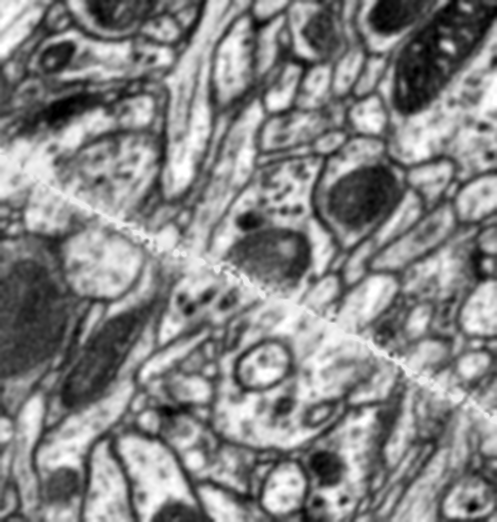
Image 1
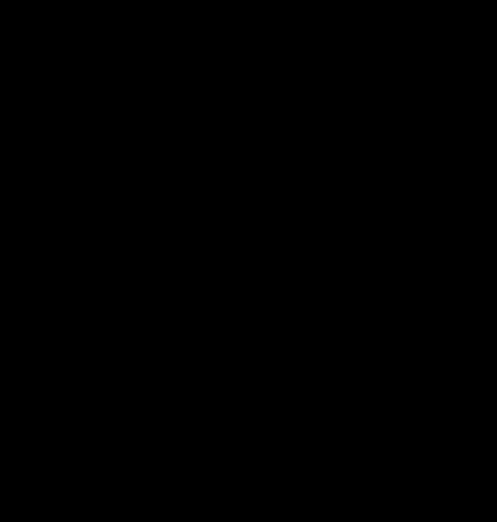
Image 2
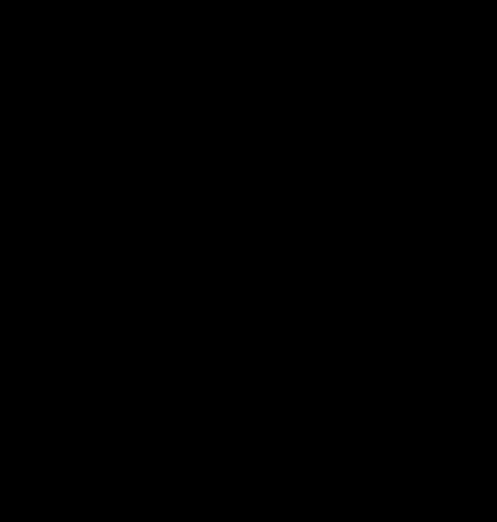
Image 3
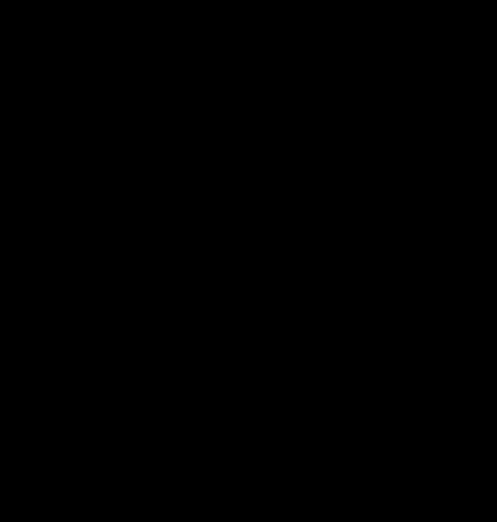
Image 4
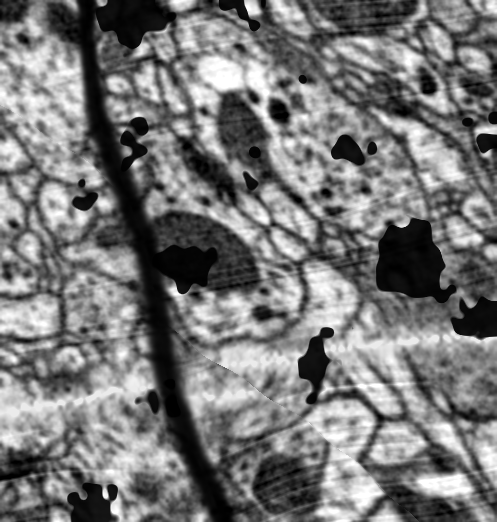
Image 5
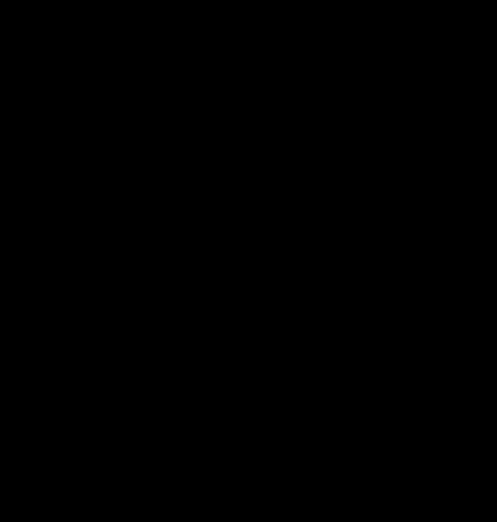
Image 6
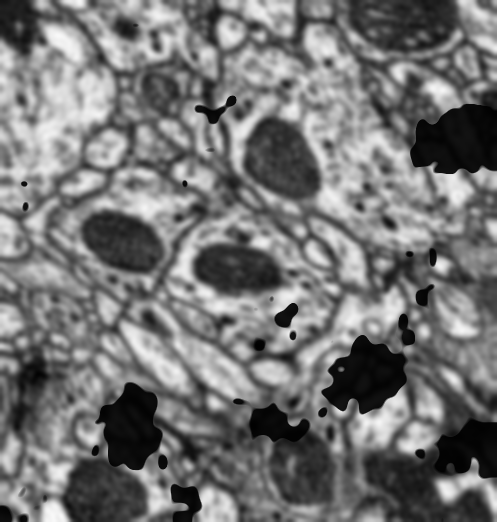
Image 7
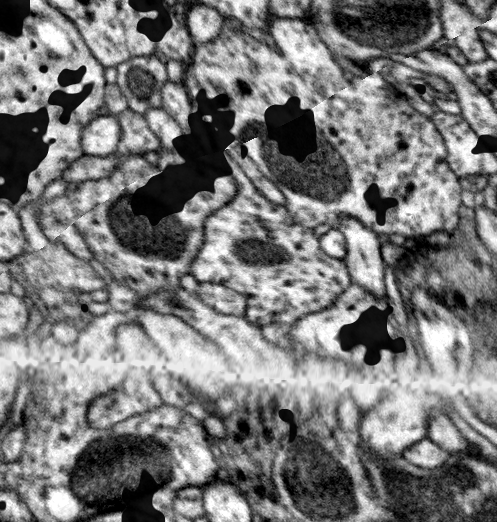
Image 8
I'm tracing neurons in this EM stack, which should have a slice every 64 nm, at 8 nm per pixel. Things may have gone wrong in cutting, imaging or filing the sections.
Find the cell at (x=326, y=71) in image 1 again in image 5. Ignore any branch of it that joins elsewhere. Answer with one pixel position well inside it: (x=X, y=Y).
(x=144, y=80)

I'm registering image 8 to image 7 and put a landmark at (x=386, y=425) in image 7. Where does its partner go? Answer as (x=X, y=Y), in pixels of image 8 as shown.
(x=395, y=442)

